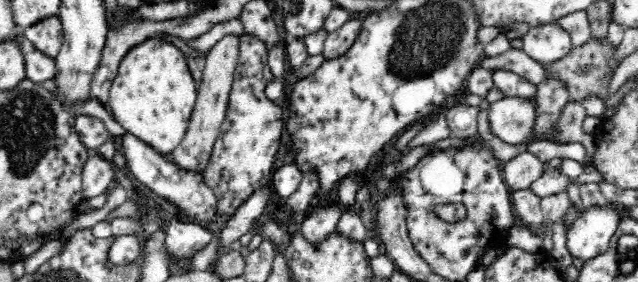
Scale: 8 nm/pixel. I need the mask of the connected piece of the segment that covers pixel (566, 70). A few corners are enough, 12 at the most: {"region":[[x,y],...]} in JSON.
{"region":[[588,40],[562,59],[540,63],[544,79],[565,83],[571,101],[604,100],[614,49]]}

